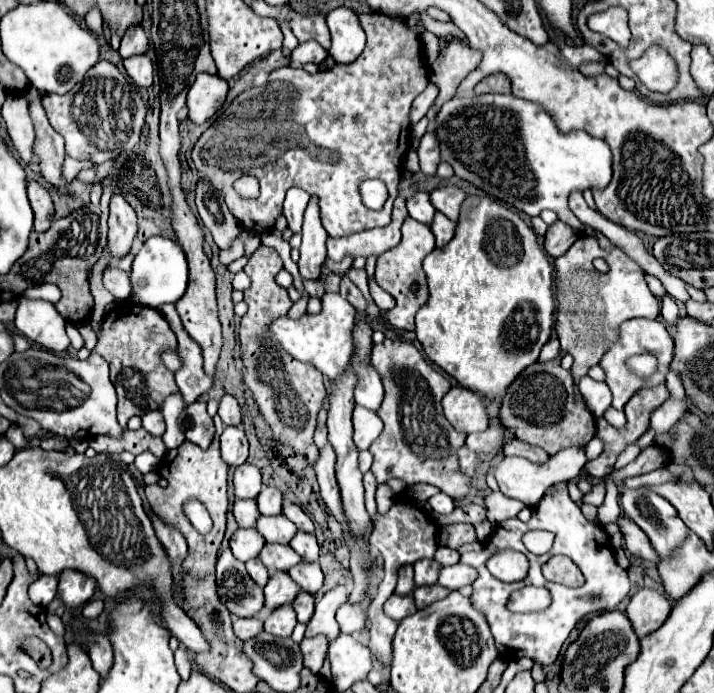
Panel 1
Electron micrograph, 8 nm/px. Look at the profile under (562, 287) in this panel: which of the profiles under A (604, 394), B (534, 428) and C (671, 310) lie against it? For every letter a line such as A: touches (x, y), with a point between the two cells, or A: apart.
A: touches (578, 386)
B: touches (573, 388)
C: touches (660, 308)

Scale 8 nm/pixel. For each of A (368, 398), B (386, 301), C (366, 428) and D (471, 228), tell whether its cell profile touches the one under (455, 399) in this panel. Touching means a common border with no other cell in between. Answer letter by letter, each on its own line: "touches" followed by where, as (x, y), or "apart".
A: apart
B: apart
C: apart
D: touches (471, 390)

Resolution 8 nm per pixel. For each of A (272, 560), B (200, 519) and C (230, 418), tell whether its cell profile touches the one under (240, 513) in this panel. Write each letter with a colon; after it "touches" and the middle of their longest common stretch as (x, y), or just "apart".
A: apart
B: apart
C: apart

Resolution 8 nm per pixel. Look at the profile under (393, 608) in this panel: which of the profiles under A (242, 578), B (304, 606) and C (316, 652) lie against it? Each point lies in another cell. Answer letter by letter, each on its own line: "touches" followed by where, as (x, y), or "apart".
A: apart
B: apart
C: apart

